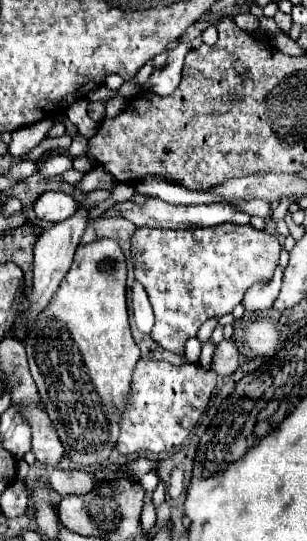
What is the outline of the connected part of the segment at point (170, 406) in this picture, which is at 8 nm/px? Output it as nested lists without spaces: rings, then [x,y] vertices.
[[[141,359],[133,373],[129,407],[125,409],[121,419],[121,435],[117,441],[117,451],[121,455],[133,455],[141,451],[167,453],[179,447],[187,439],[191,429],[197,425],[199,417],[205,413],[215,383],[217,373],[205,371],[201,365],[195,363],[175,367],[167,361]]]

